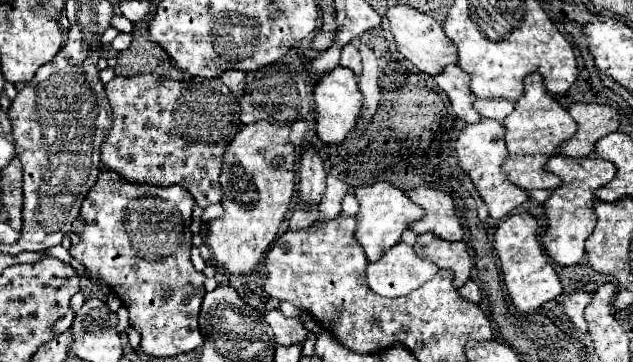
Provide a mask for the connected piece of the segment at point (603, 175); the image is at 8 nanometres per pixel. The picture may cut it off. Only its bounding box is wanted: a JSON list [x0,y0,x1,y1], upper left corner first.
[543,154,615,266]

